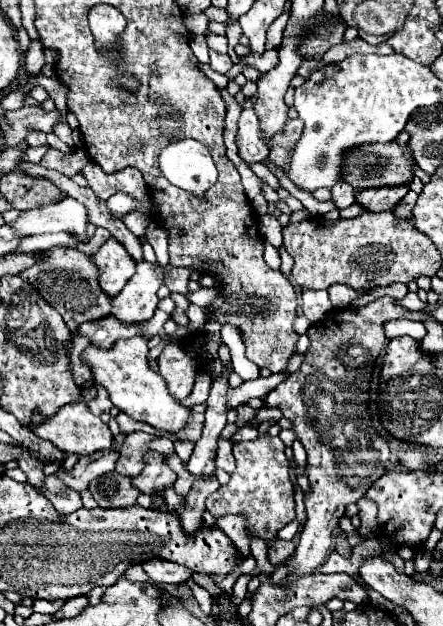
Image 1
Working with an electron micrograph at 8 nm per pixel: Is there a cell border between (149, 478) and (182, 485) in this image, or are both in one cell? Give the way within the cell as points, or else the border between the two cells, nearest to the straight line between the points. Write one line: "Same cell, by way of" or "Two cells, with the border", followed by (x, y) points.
Two cells, with the border (166, 457), (168, 465), (176, 472), (177, 475), (177, 479), (173, 487)

